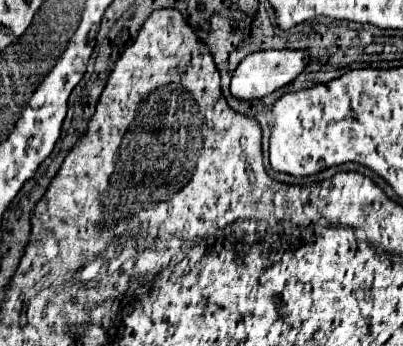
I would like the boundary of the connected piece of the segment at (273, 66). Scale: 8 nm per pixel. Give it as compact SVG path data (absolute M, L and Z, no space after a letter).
M265 50L265 52L253 52L253 54L245 56L241 60L241 64L235 68L231 84L229 84L229 90L231 90L233 98L243 100L243 102L259 100L259 98L283 88L285 84L293 82L303 72L307 62L309 62L307 50Z

